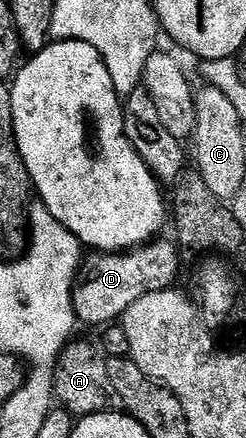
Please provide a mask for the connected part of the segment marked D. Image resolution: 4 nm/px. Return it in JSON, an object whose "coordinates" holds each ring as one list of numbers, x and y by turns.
{"coordinates":[[155,240,152,244,140,243,138,246,127,249,126,252,95,252,82,261,75,277,75,287,71,290,71,306,75,312,76,321,83,324,99,324,107,326,118,321,123,312,137,302,137,298,145,298,145,294,166,292,172,287,175,275,179,272,180,249,167,240]]}

